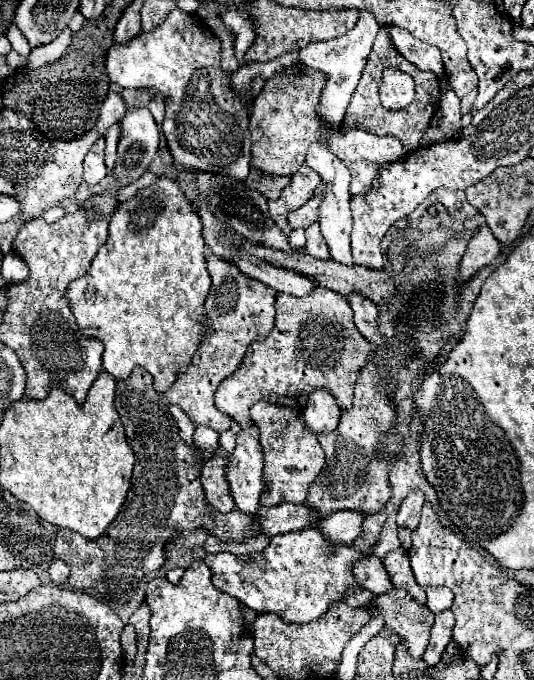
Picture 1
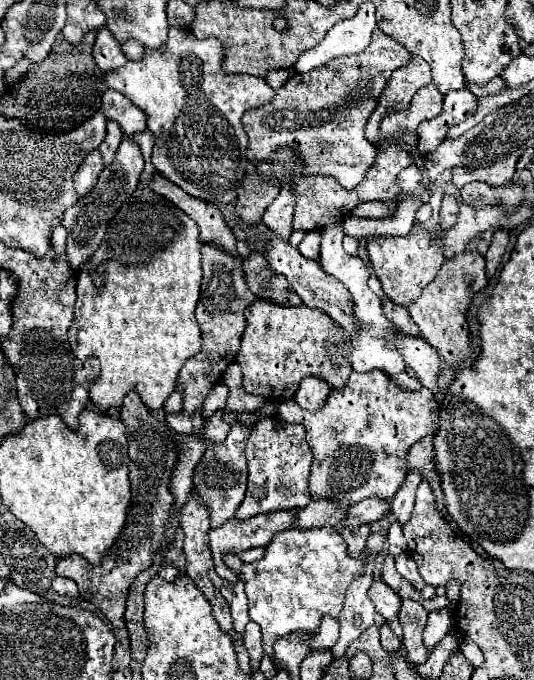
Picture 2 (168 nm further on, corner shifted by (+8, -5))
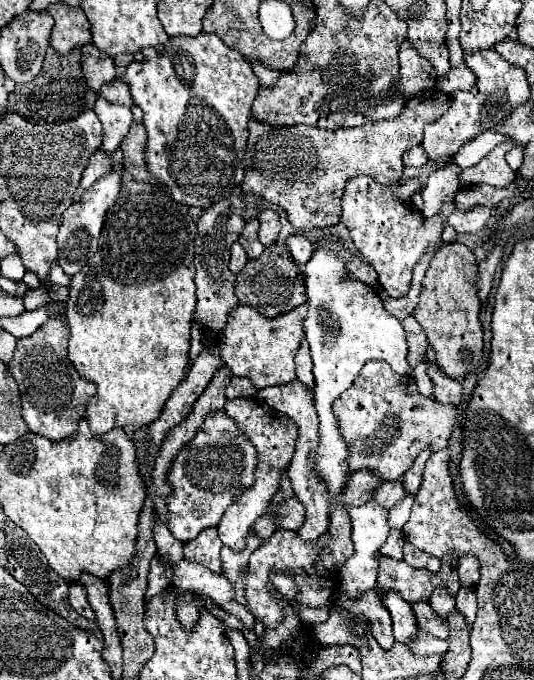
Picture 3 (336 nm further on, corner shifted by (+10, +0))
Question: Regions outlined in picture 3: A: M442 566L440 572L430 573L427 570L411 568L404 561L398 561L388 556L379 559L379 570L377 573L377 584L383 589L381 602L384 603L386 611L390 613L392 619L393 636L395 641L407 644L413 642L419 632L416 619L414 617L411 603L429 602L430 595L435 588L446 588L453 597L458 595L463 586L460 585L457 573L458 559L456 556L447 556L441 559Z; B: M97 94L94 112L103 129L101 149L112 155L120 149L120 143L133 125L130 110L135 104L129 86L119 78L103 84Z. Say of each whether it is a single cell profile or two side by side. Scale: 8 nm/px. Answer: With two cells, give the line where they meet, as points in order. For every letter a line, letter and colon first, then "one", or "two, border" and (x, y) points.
A: two, border (383, 591), (394, 589), (410, 603)
B: two, border (99, 97), (115, 103), (130, 108)

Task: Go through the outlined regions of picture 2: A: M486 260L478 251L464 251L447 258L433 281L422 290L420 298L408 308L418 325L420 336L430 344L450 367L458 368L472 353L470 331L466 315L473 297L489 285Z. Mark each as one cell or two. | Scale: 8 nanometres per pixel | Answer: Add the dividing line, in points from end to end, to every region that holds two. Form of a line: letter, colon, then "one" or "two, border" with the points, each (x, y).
A: one

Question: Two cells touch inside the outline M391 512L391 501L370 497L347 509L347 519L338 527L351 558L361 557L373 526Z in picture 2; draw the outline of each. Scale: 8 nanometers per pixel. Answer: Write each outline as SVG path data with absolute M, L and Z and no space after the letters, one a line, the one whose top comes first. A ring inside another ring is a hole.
M370 497L359 503L350 505L347 509L347 519L343 522L343 526L352 526L352 528L361 525L371 524L378 525L391 512L391 501L380 499L380 497Z
M371 524L361 525L360 527L352 528L352 526L338 527L339 533L347 545L347 553L351 558L361 557L366 544L368 536L373 531Z

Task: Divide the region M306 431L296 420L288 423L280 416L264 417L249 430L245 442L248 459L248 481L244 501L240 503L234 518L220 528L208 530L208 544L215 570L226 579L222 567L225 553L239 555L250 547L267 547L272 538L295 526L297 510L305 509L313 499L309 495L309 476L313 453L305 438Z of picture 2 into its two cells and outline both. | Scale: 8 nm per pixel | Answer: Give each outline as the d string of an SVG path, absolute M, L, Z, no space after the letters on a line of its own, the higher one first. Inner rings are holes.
M280 416L264 417L250 428L244 450L248 459L248 488L234 515L237 521L280 510L303 510L311 503L309 476L313 453L305 434L302 424L296 420L288 423Z
M280 510L272 513L263 513L250 517L247 521L237 521L232 518L220 528L208 530L208 544L212 554L215 570L220 573L219 577L226 579L226 571L222 567L222 558L225 553L239 555L243 550L250 547L267 547L272 538L283 531L295 526L298 520L297 510Z

